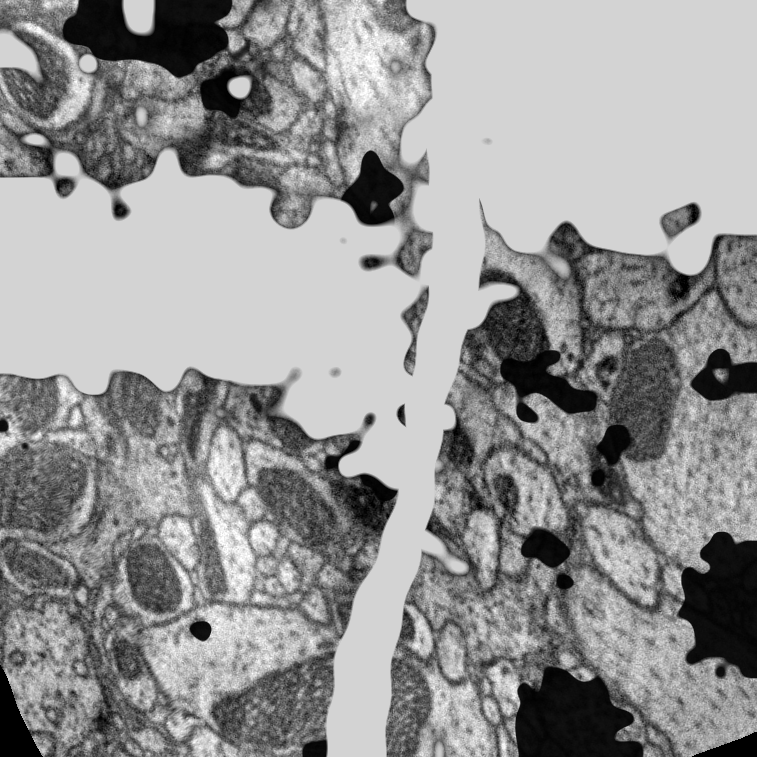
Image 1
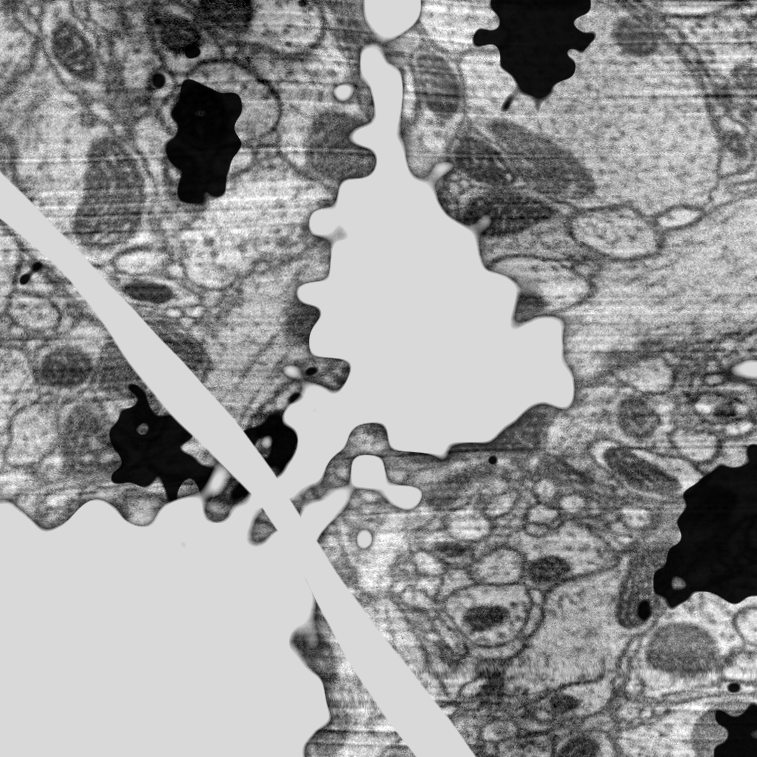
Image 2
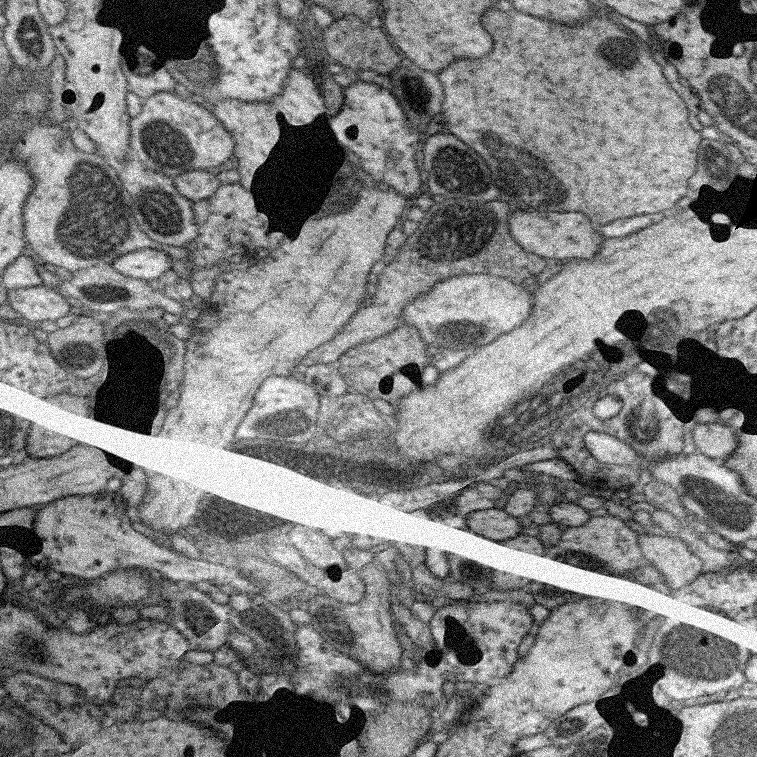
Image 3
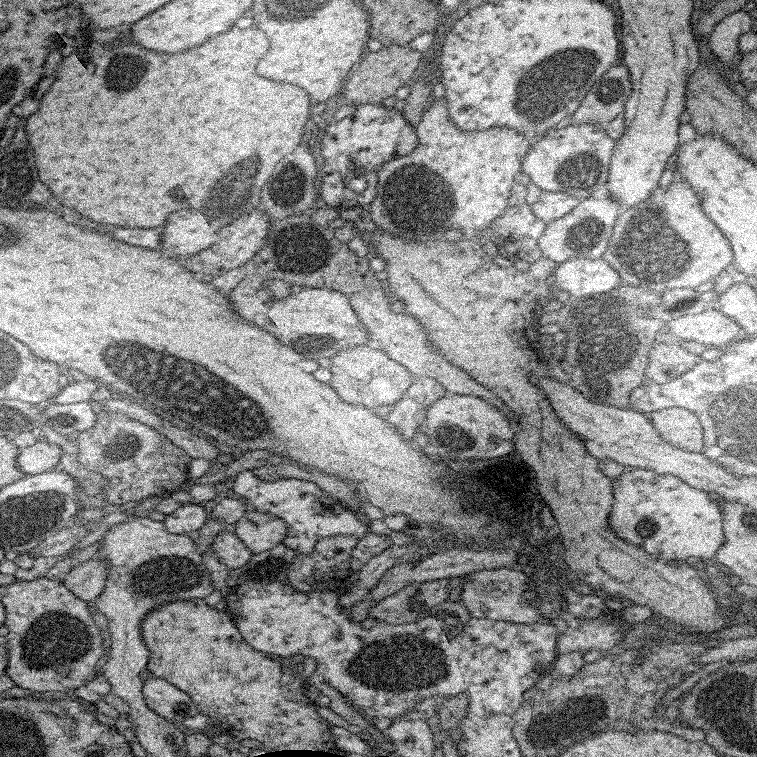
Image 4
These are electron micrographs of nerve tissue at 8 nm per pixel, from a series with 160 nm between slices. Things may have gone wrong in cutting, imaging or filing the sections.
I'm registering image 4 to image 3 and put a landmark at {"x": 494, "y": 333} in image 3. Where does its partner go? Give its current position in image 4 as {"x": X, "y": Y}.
{"x": 240, "y": 320}

